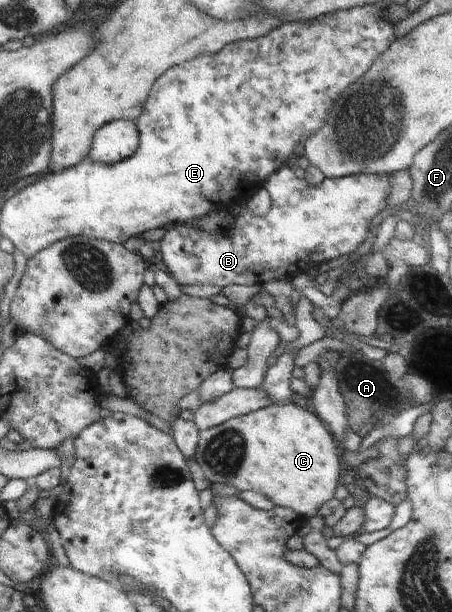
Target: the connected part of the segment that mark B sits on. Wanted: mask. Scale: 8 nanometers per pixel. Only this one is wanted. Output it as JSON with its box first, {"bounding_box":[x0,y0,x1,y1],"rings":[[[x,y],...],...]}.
{"bounding_box":[160,163,393,289],"rings":[[[292,163],[286,164],[275,171],[264,185],[271,197],[271,207],[266,216],[254,215],[246,201],[238,203],[242,211],[235,217],[233,229],[224,233],[209,233],[202,228],[177,224],[167,230],[160,240],[162,259],[181,286],[208,284],[221,289],[230,284],[259,284],[262,287],[285,284],[294,276],[306,273],[313,264],[318,268],[323,261],[352,253],[365,241],[369,234],[370,221],[387,206],[393,175],[366,172],[341,178],[326,177],[318,186],[314,186],[304,178],[296,177]]]}

